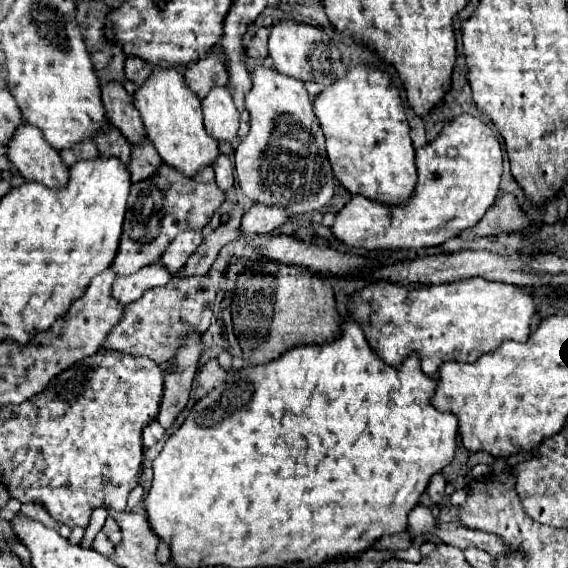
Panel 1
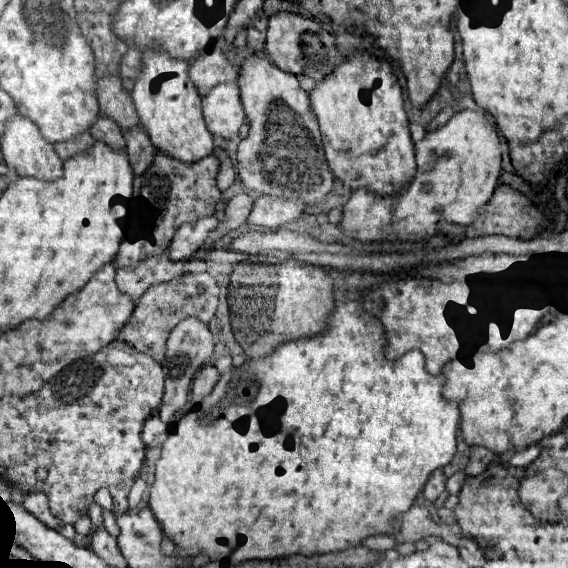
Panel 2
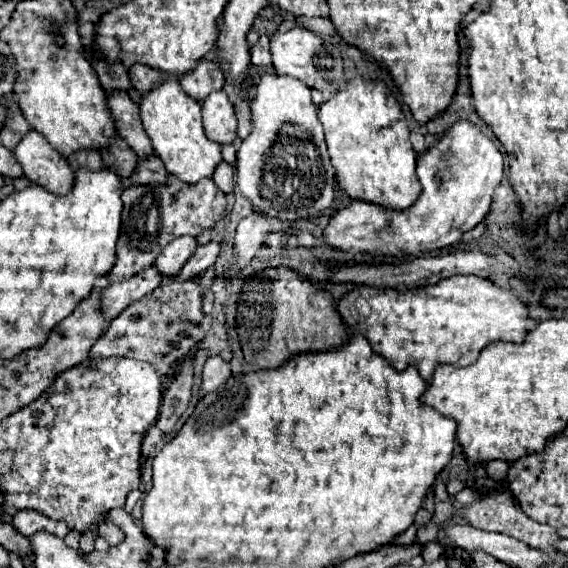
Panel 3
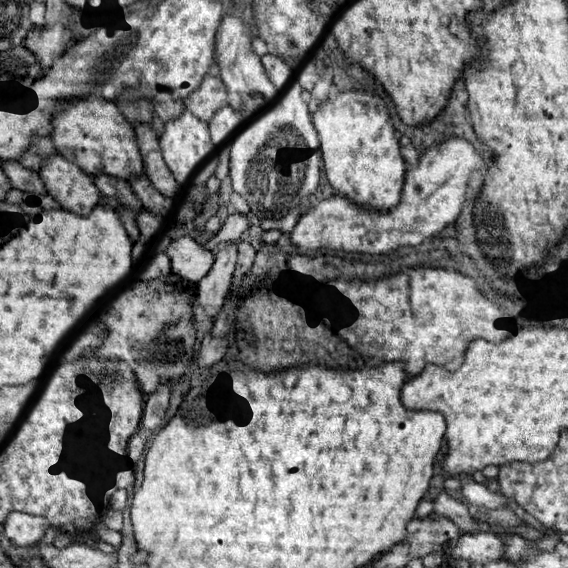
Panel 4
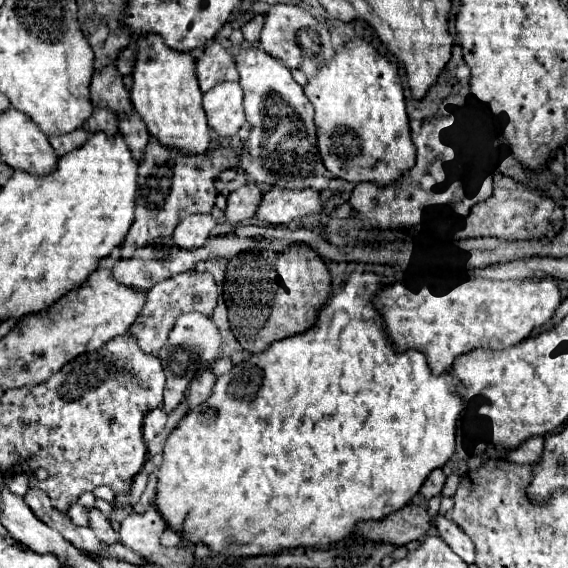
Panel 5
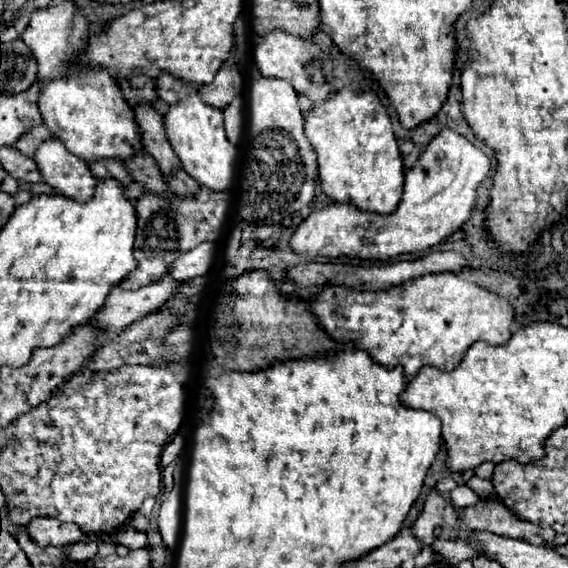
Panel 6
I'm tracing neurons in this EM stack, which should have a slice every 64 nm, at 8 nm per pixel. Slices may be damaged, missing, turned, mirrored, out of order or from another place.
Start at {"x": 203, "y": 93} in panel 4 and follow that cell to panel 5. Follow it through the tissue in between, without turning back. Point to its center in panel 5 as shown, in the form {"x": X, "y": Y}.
{"x": 217, "y": 66}

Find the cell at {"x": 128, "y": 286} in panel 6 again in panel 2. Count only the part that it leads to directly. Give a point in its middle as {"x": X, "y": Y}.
{"x": 171, "y": 193}

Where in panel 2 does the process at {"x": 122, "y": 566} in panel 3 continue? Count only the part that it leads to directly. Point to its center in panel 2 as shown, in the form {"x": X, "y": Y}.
{"x": 140, "y": 539}

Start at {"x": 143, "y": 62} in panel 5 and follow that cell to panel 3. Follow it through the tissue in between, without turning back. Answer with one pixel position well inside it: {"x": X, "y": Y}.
{"x": 174, "y": 121}

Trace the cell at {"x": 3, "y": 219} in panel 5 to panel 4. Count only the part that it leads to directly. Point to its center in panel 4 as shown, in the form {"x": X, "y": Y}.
{"x": 49, "y": 293}

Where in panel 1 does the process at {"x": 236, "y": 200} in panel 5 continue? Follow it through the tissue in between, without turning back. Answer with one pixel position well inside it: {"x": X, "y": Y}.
{"x": 213, "y": 243}

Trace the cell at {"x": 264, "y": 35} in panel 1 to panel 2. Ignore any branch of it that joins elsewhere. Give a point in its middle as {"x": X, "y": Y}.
{"x": 256, "y": 32}

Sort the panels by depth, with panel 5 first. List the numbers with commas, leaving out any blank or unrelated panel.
5, 2, 1, 3, 6, 4

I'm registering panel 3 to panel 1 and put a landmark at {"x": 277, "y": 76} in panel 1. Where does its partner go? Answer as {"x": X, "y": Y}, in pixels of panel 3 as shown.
{"x": 277, "y": 76}

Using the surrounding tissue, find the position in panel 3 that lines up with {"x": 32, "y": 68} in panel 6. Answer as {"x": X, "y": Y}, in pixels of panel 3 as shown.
{"x": 18, "y": 66}

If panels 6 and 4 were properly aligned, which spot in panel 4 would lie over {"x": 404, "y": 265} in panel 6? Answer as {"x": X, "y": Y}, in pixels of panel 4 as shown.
{"x": 407, "y": 256}

